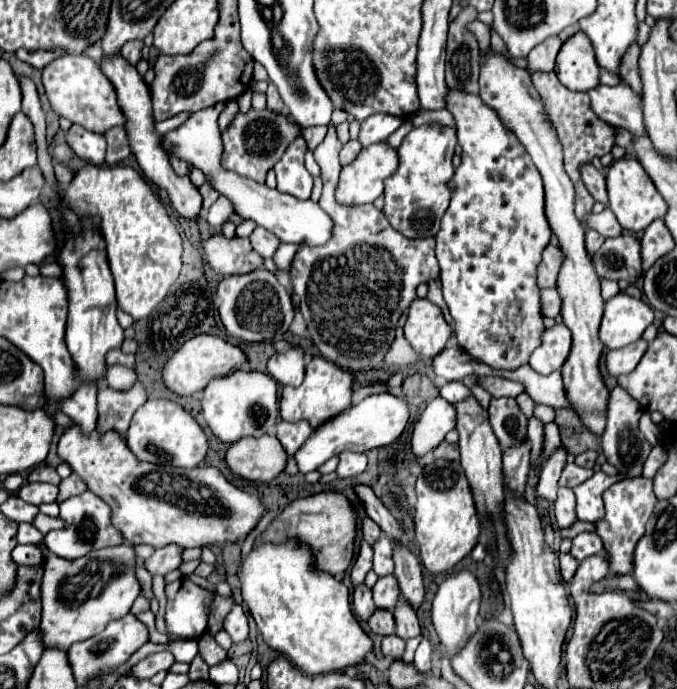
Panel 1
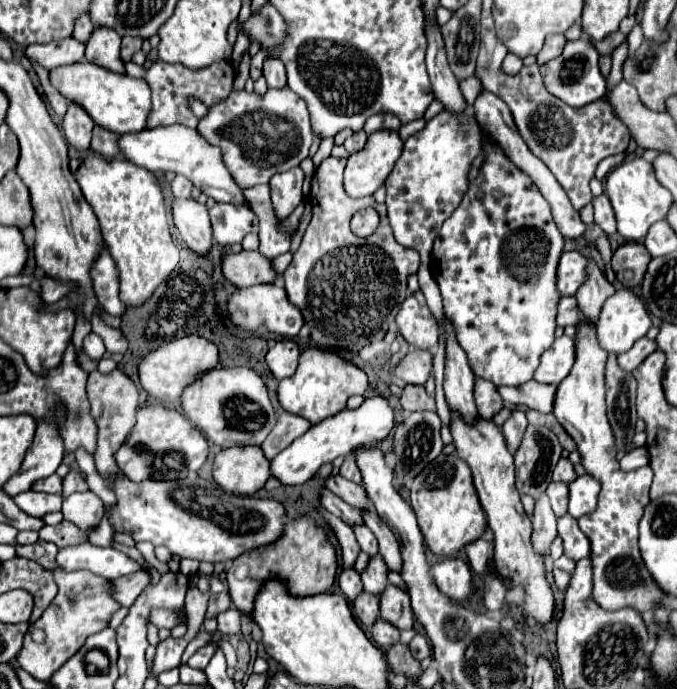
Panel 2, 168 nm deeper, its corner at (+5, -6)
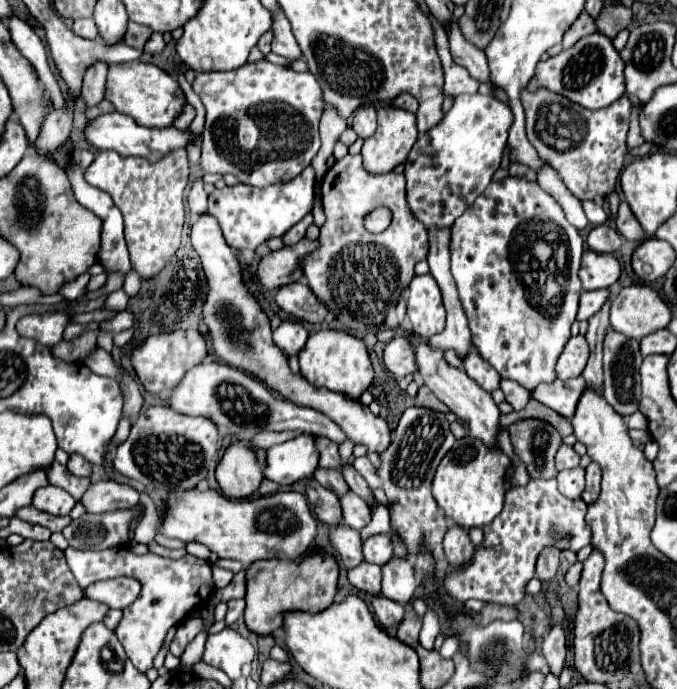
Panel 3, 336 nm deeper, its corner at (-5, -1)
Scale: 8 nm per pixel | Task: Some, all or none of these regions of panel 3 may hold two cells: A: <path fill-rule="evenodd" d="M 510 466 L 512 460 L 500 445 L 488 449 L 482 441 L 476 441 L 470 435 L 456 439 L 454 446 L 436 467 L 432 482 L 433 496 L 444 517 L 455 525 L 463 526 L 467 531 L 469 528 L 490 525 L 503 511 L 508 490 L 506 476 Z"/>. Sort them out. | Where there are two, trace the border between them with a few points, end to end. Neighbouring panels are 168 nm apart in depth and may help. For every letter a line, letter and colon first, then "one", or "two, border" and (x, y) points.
A: one

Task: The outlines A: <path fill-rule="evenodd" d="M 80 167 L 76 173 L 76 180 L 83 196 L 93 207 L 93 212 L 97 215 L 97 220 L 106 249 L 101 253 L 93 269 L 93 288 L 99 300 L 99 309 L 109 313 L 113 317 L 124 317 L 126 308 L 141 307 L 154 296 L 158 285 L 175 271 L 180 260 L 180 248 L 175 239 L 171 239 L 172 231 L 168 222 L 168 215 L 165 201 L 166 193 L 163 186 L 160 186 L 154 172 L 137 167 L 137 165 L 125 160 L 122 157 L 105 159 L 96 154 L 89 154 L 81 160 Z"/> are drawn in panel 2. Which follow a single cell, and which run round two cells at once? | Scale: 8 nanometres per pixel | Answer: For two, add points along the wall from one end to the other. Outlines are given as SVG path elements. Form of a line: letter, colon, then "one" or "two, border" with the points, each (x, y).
A: two, border (106, 248), (117, 272), (118, 298), (126, 307)

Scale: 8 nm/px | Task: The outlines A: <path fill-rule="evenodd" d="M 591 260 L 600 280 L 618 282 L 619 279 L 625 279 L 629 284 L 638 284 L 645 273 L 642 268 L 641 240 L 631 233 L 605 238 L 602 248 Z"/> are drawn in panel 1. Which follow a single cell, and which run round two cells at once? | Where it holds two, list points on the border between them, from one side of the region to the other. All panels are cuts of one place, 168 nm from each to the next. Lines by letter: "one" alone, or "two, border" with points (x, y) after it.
A: one

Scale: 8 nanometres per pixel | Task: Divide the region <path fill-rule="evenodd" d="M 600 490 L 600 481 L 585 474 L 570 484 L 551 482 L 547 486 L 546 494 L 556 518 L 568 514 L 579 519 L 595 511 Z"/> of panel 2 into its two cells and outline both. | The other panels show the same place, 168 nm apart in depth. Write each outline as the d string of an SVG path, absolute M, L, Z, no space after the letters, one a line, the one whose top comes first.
M588 474L581 475L573 483L568 484L568 490L568 515L579 519L595 511L601 490L598 479Z
M551 482L547 486L546 494L549 496L550 505L553 508L556 518L561 518L568 514L568 484Z

